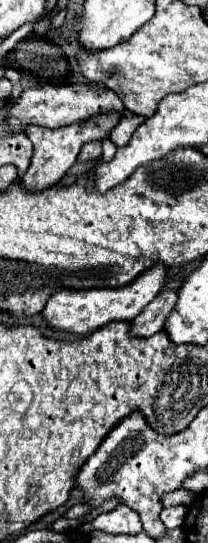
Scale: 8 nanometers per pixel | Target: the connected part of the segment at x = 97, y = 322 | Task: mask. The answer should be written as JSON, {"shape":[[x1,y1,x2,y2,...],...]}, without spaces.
{"shape":[[156,264,150,270,146,270,142,276,138,276,132,284,122,288,90,288,90,290,60,288,48,298,48,304,44,306,42,316,52,330,70,332,70,334,90,334,102,328,104,324,116,322,116,320,130,322,136,314,144,310,146,304,154,300,154,296,164,286,164,278,166,278,164,266]]}

